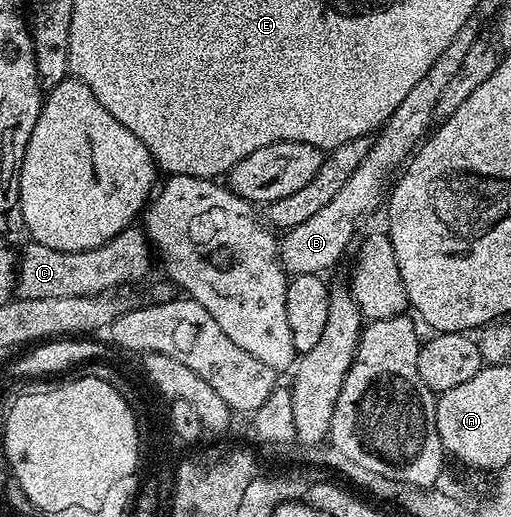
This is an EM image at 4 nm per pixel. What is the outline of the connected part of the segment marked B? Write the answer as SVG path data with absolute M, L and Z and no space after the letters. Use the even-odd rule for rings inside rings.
M476 16L468 18L462 24L462 28L458 28L458 36L454 36L454 40L446 44L446 52L442 52L442 56L438 56L438 60L430 64L426 76L422 76L422 80L418 80L418 84L414 84L414 88L410 88L410 93L402 99L402 104L394 108L394 112L372 138L372 147L370 152L366 152L366 160L362 160L362 164L354 168L354 176L350 176L350 180L342 184L342 189L334 196L334 200L330 200L330 204L326 204L326 208L320 209L316 215L310 216L310 220L298 224L298 228L283 231L278 242L280 265L289 275L323 275L324 270L338 265L340 257L347 252L348 245L349 250L353 245L360 221L370 217L379 206L381 209L390 186L390 179L407 163L413 151L424 141L433 125L436 105L442 96L442 91L458 72L466 52L470 52L470 44L474 44L481 37L478 18Z

